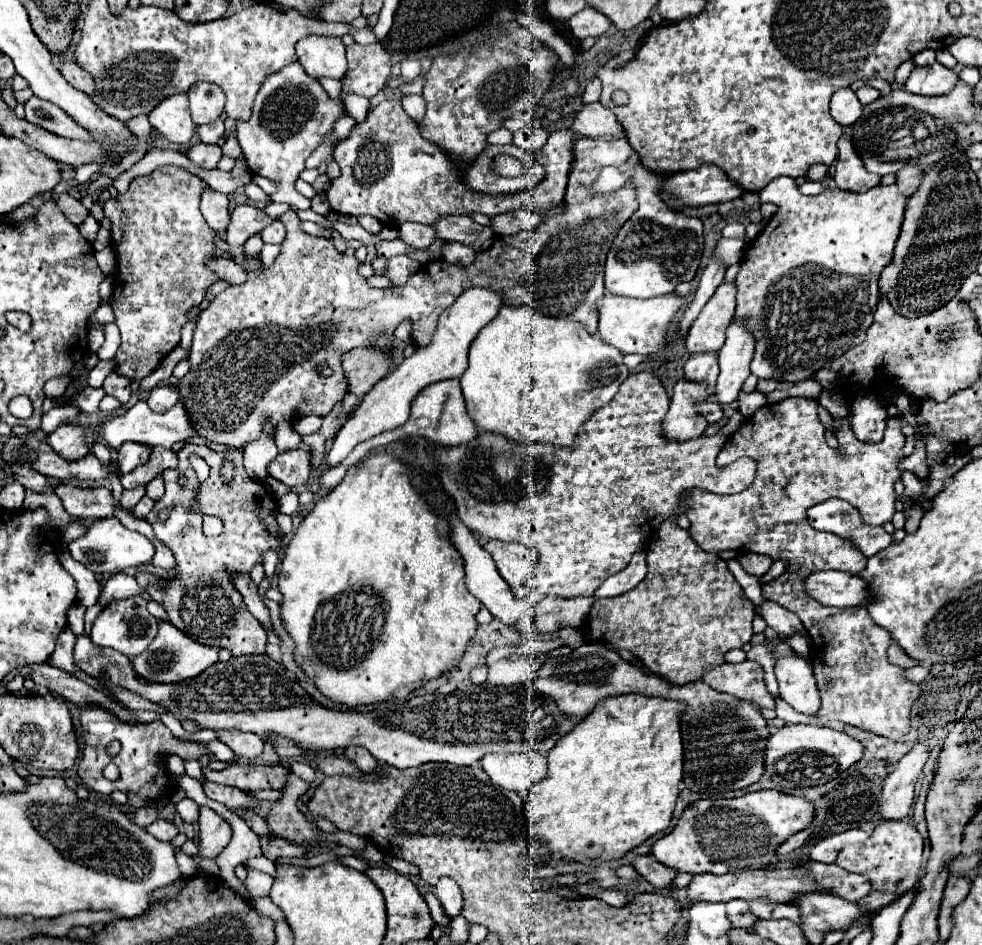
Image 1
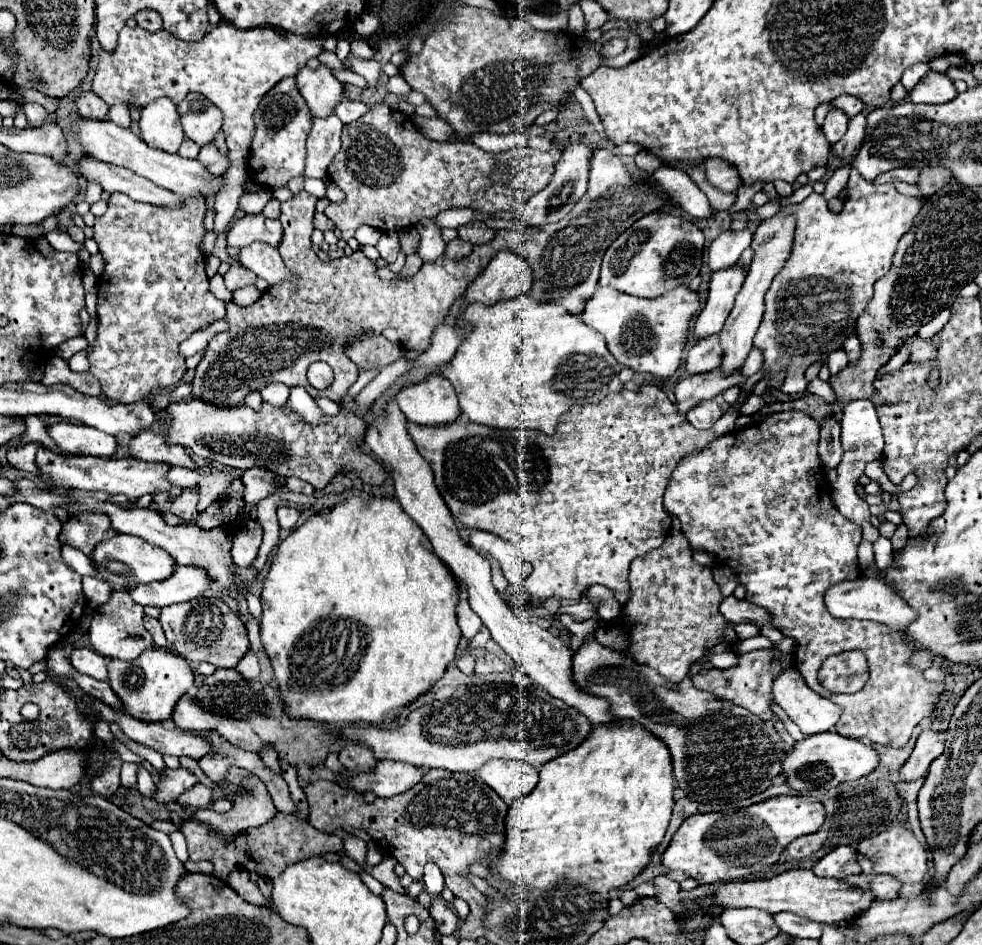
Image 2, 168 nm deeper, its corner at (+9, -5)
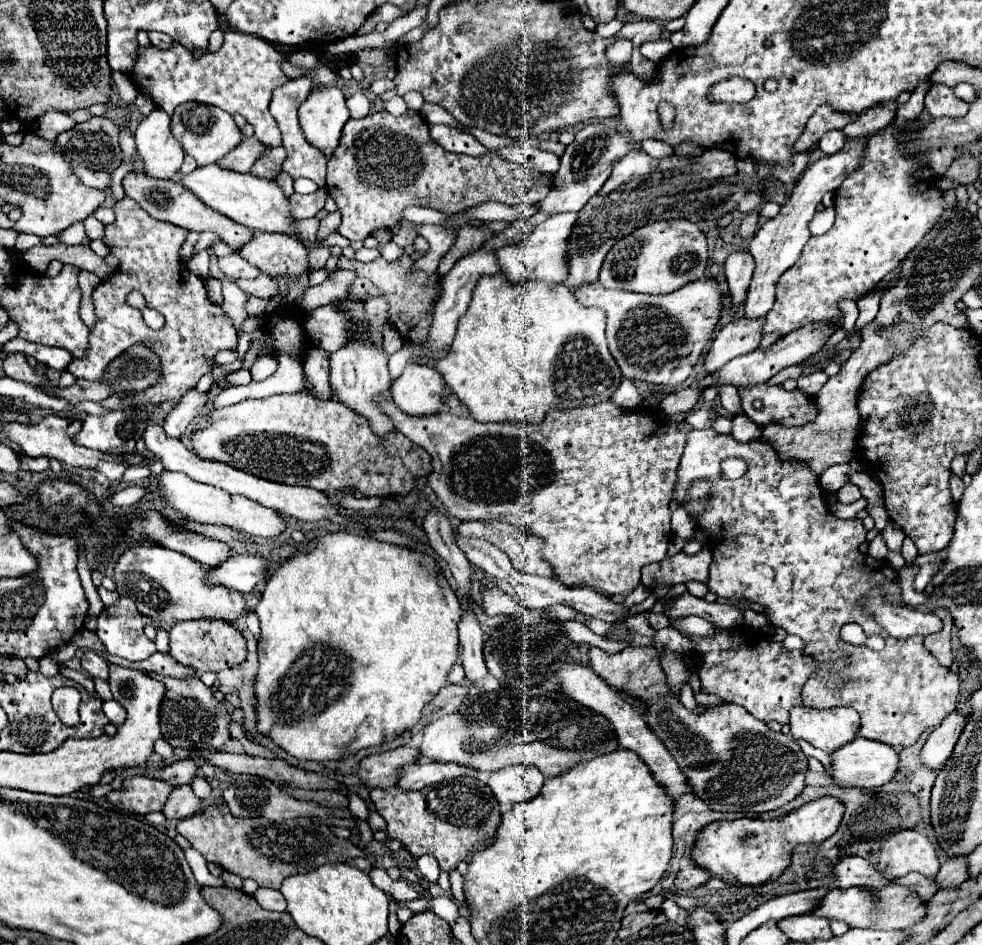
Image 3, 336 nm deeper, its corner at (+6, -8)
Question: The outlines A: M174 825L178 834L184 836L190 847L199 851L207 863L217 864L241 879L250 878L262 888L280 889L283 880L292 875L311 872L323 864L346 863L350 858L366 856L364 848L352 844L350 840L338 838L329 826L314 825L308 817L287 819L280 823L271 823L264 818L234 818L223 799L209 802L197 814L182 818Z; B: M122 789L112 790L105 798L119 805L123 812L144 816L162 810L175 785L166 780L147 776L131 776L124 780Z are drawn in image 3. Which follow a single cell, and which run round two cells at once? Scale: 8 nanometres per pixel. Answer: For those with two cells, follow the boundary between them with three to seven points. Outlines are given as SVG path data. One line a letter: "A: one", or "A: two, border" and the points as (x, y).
A: one
B: one

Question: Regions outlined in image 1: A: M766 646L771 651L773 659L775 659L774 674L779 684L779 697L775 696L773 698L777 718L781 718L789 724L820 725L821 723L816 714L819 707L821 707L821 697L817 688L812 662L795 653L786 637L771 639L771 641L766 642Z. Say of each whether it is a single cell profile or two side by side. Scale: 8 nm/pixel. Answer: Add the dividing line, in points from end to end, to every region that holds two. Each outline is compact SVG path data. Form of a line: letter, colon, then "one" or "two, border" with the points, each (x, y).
A: two, border (779, 697), (796, 710), (815, 715)

